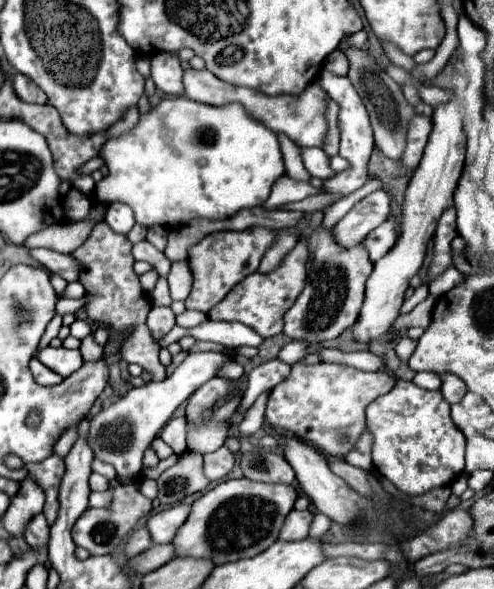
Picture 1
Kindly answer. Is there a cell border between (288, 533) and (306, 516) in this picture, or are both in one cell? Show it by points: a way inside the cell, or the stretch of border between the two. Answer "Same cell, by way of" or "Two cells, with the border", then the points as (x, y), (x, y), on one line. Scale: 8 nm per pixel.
Same cell, by way of (298, 523)

